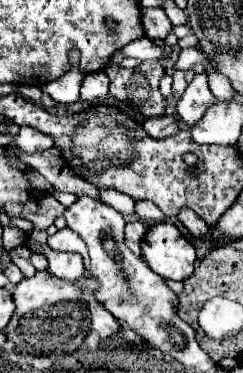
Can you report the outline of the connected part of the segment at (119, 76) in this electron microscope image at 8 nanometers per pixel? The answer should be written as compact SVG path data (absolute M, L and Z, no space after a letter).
M144 61L136 69L124 69L110 63L104 73L110 77L110 95L134 107L144 117L164 115L166 99L158 91L164 69L158 61Z

